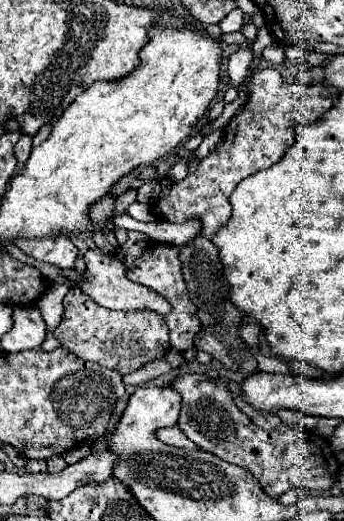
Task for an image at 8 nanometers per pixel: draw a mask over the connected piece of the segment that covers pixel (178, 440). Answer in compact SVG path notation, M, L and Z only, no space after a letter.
M179 427L159 429L159 431L157 431L157 439L163 441L163 443L169 443L169 445L175 445L175 447L185 447L185 449L189 449L189 451L199 449L197 445L193 445L193 443L185 437L185 433L181 433Z

